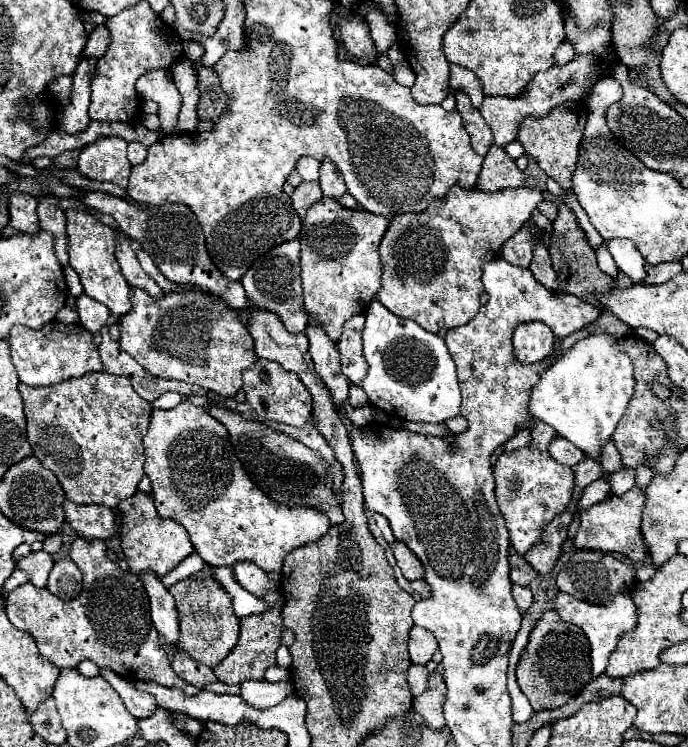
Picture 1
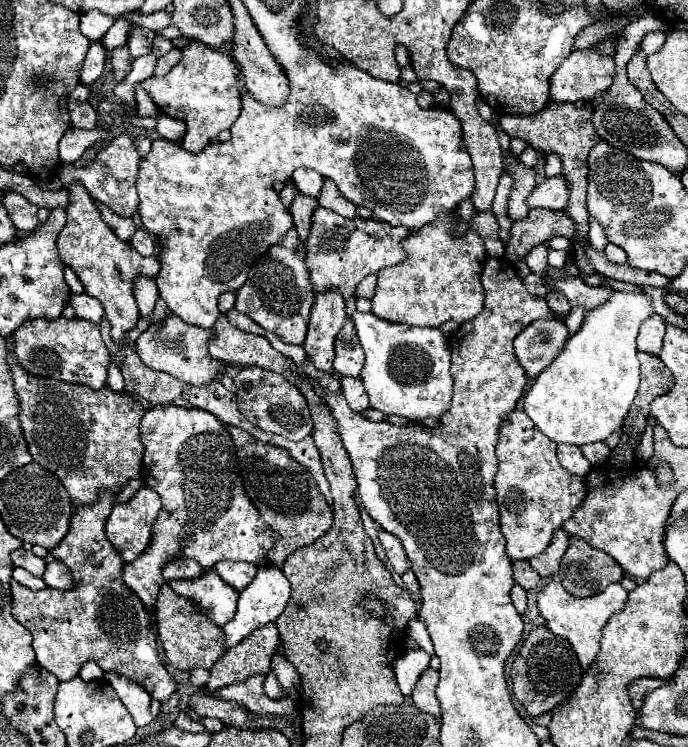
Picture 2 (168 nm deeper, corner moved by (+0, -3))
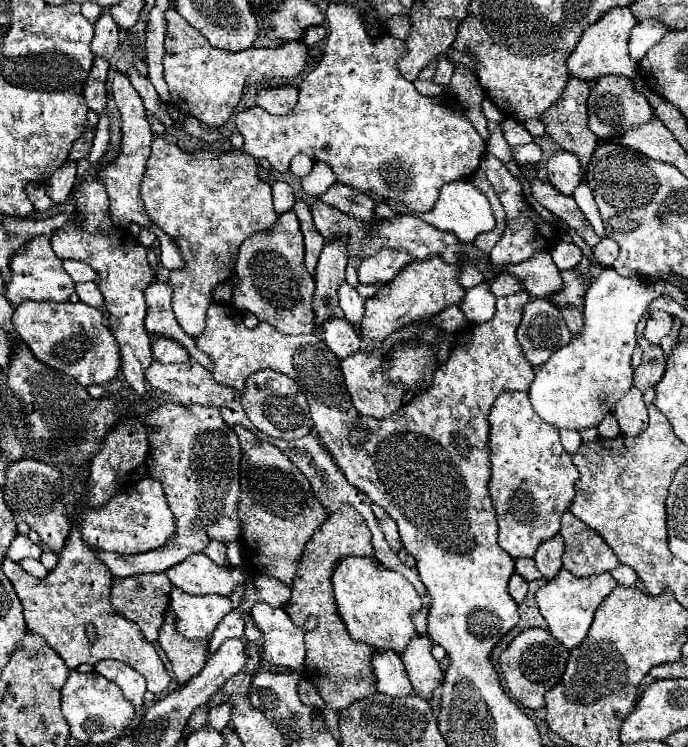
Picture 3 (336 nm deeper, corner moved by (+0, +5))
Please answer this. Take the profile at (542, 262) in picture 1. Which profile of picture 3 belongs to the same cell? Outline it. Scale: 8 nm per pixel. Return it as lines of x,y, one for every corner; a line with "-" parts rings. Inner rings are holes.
564,306
564,308
560,308
560,312
562,312
570,332
578,334
582,330
582,312
576,306

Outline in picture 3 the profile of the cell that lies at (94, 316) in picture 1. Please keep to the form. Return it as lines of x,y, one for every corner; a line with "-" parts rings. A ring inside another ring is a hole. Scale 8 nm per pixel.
84,282
84,284
76,284
76,294
80,298
80,302
88,304
88,306
94,306
94,308
100,308
104,302
102,302
102,294
98,290
98,286
94,282

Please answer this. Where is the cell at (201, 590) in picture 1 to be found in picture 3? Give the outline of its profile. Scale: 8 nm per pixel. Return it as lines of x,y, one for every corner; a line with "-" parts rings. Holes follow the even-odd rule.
168,610
164,624
160,628
158,644
166,652
168,660
172,662
172,670
176,674
176,680
180,684
186,684
192,676
196,676
208,658
208,638
200,640
186,640
182,634
176,630
174,624
174,612

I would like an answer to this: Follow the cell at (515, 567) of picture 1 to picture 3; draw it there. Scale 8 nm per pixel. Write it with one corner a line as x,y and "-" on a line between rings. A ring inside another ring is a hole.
518,558
516,560
516,572
522,578
526,578
526,582
532,582
532,580
540,580
542,578
542,574
534,566
534,560
532,558

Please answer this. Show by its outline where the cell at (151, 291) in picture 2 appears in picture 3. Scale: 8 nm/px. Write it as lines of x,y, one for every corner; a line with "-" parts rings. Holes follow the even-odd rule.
152,282
146,288
144,296
146,296
146,306
148,306
148,314
146,314
148,334
162,334
162,336
174,338
176,342
180,342
190,352
190,356
198,364
202,364
206,370
212,372
214,370
212,358
208,358
204,352
198,350
196,340
192,336
184,334
184,330
180,330
180,324
174,318
172,304
170,304
172,288
168,284
162,284
162,282

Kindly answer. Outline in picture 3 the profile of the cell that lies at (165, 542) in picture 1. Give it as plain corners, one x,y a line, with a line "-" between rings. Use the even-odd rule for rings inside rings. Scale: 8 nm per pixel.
196,554
178,566
166,570
174,586
188,594
222,594
230,596
236,586
244,584
246,572
242,568
226,568
210,562
206,554

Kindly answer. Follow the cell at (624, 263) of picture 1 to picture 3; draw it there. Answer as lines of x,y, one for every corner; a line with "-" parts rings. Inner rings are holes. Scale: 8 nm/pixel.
602,238
600,244
592,248
592,254
602,266
612,266
612,262
618,256
618,244
612,238

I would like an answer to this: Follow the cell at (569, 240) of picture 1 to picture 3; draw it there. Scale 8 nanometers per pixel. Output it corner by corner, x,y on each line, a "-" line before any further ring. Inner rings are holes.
570,78
564,94
560,96
560,100
556,104
552,104
544,114
542,114
542,124
546,126
546,134
566,152
576,154
576,158
582,164
582,172
586,172
586,166
590,162
590,156
598,144
596,134
592,134
592,130
588,128
588,116
586,116
586,100
590,96
590,86
588,82
580,82
578,78

